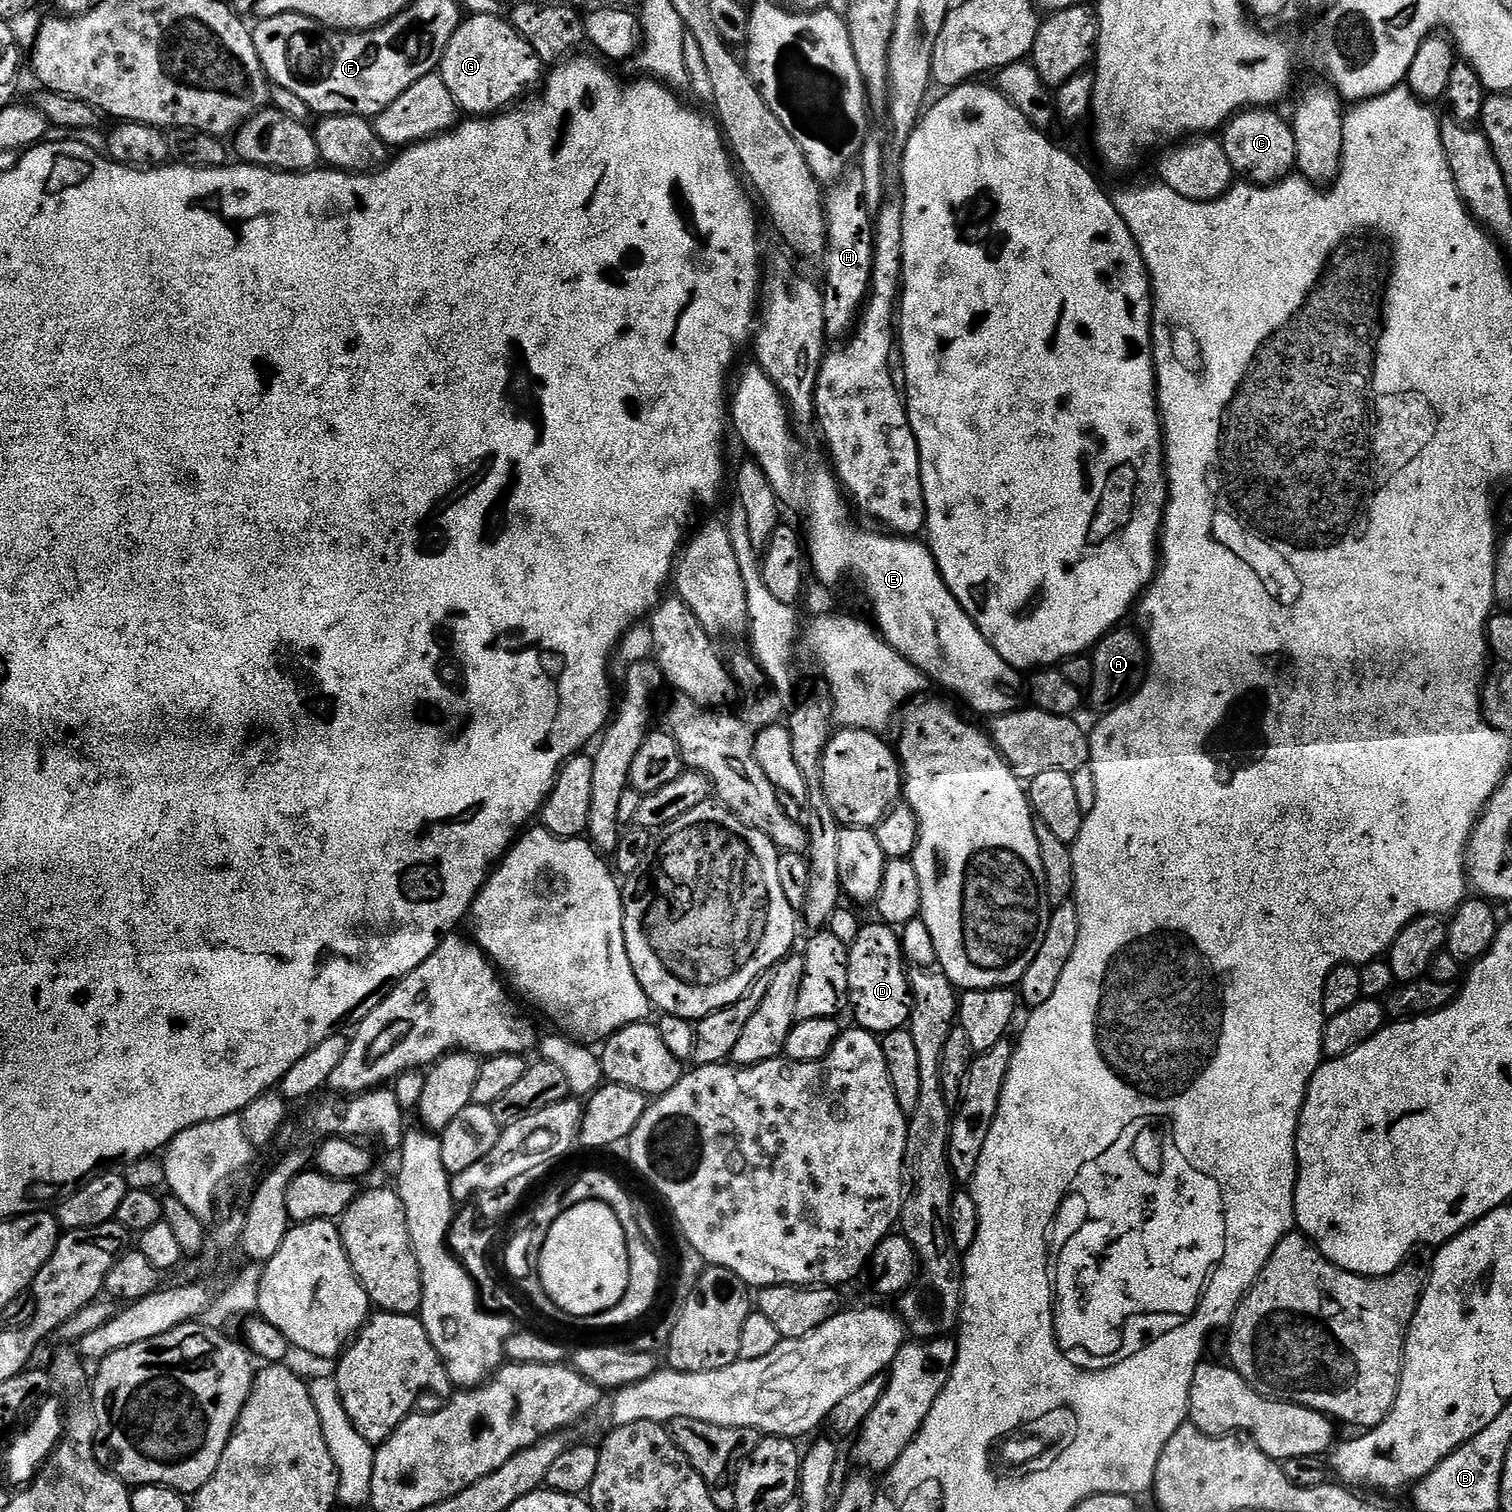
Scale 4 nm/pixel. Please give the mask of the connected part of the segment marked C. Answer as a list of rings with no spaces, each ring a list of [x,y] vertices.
[[[1271,107],[1250,108],[1236,113],[1222,129],[1222,143],[1233,173],[1241,181],[1267,186],[1293,175],[1296,167],[1294,130],[1291,123],[1285,117],[1283,120]]]

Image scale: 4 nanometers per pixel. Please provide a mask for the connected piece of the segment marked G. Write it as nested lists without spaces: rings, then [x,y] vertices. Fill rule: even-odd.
[[[472,14],[461,19],[458,30],[454,30],[438,71],[450,94],[454,94],[457,109],[479,118],[494,116],[523,101],[533,91],[531,88],[541,83],[540,68],[542,62],[534,54],[534,46],[505,17],[503,20],[500,14]]]

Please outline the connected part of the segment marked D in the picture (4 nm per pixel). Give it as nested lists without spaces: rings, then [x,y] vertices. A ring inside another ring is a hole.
[[[883,922],[865,923],[848,949],[850,1013],[857,1025],[873,1034],[899,1032],[912,1019],[910,968],[900,945],[900,933]]]

